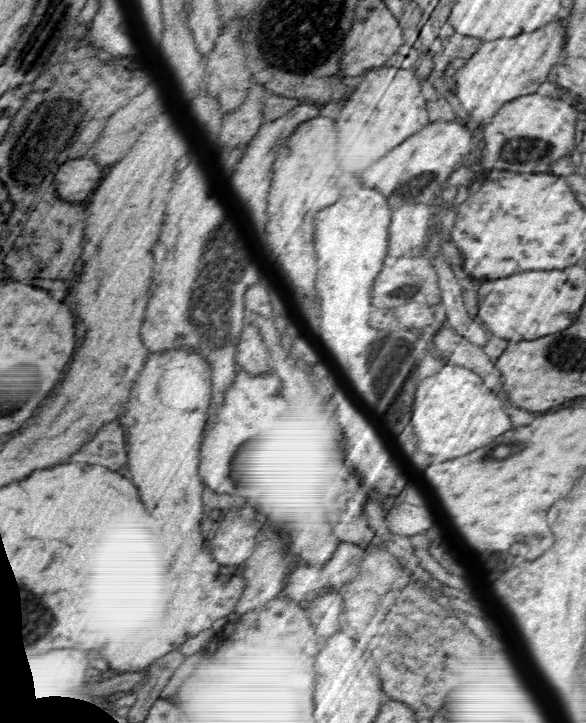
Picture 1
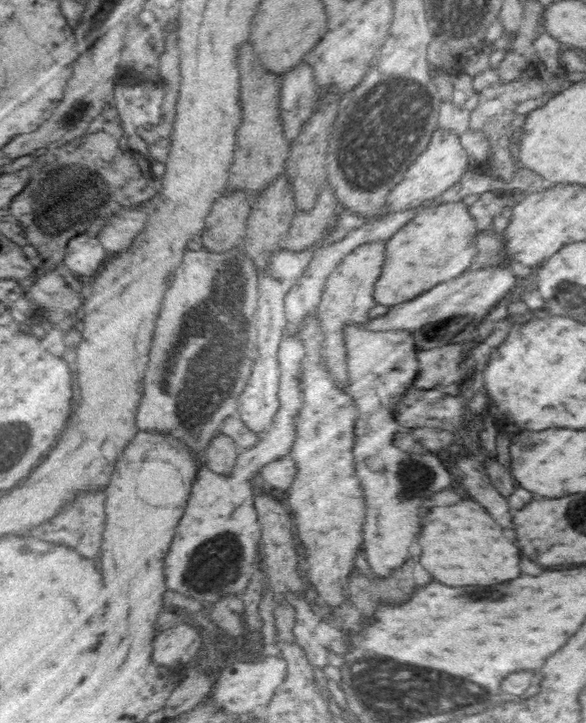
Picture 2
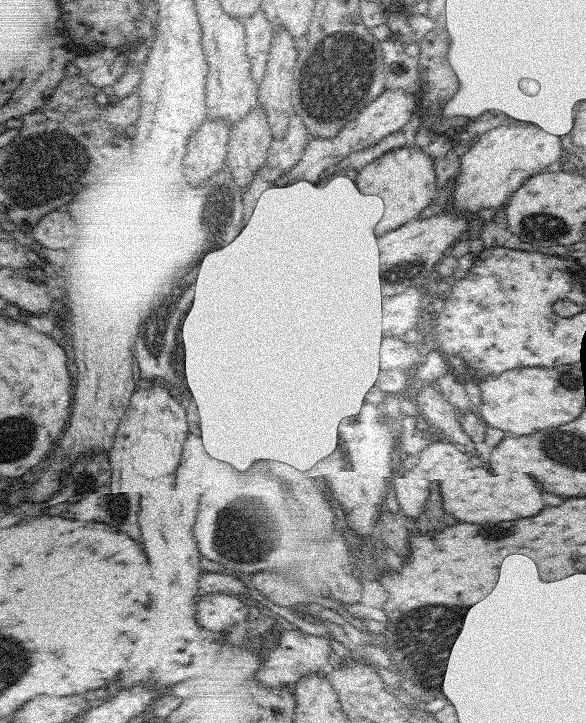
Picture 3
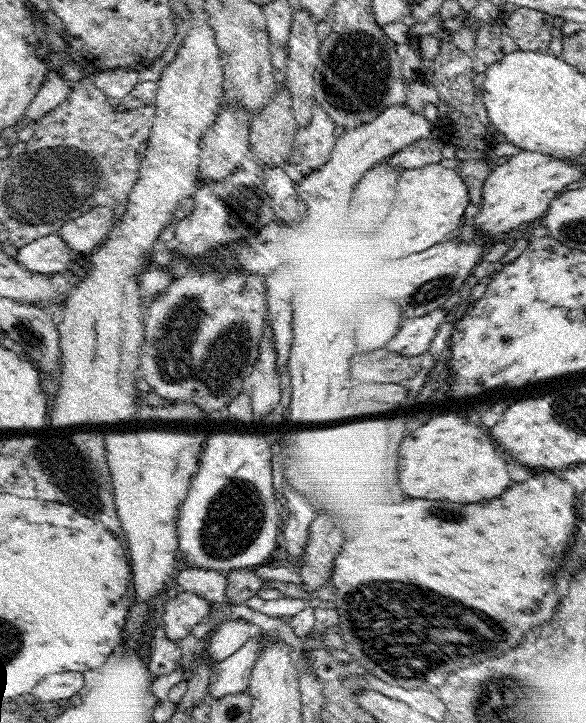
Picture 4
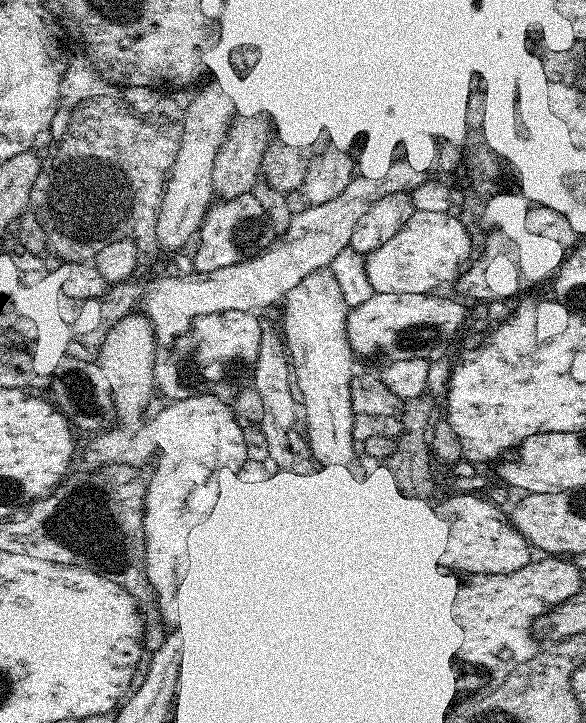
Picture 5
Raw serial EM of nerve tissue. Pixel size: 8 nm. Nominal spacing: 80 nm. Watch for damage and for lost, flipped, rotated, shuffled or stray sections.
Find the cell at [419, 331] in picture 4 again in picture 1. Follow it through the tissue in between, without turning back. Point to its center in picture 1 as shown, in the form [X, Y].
[411, 222]

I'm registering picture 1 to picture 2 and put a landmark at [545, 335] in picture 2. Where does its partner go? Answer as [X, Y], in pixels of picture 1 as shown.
[502, 189]

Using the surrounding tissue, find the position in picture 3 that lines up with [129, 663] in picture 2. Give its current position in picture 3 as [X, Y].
[180, 620]

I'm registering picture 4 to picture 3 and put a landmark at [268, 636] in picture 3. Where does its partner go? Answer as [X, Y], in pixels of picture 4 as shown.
[229, 635]

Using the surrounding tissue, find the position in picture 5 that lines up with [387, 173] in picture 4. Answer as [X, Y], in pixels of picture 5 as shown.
[392, 214]

